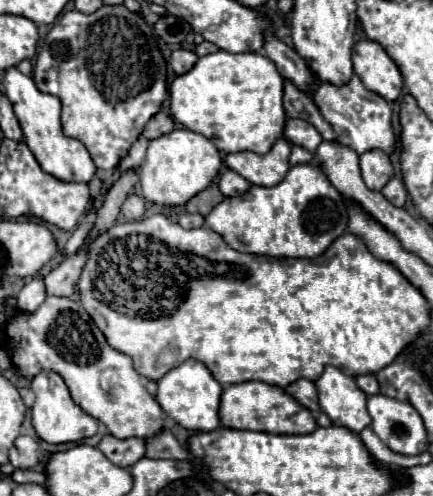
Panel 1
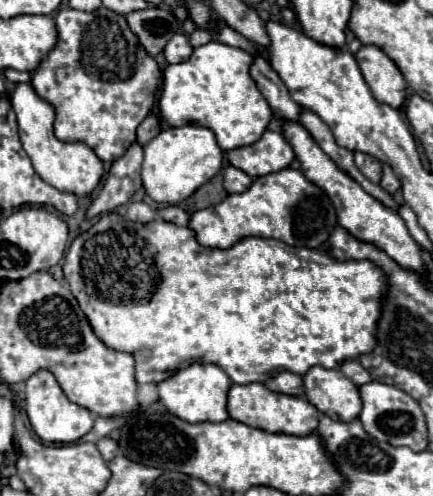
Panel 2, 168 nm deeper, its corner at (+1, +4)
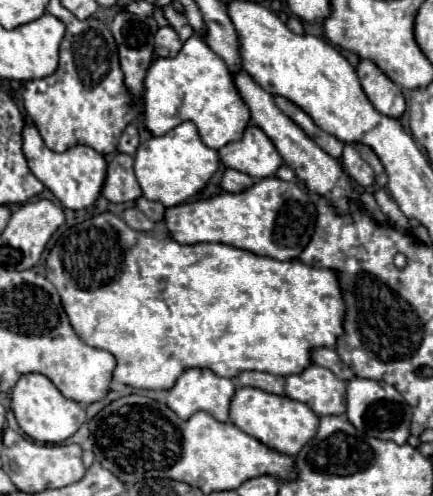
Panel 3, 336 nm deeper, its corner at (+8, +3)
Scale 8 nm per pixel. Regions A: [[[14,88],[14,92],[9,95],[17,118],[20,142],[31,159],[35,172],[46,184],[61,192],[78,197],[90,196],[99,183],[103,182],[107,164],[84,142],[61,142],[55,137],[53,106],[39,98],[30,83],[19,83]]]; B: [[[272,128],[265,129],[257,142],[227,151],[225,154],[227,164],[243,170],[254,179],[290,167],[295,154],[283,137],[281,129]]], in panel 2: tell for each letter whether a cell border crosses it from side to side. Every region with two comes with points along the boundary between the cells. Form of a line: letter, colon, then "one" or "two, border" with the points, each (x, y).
A: one
B: one

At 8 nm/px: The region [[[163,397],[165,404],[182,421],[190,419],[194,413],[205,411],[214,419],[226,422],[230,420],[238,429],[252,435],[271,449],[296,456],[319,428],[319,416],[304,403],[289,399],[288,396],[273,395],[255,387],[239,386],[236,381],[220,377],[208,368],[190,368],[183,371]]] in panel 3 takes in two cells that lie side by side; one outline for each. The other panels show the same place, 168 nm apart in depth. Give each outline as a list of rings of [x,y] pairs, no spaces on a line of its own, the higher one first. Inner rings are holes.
[[[190,368],[183,371],[174,384],[167,391],[164,391],[163,397],[165,404],[172,409],[182,421],[190,419],[194,413],[205,411],[214,417],[214,419],[226,422],[229,420],[229,406],[234,392],[236,392],[237,383],[227,377],[220,377],[208,368]]]
[[[237,385],[229,406],[229,420],[271,449],[296,456],[319,428],[319,416],[304,403],[288,396],[273,395],[255,387]]]

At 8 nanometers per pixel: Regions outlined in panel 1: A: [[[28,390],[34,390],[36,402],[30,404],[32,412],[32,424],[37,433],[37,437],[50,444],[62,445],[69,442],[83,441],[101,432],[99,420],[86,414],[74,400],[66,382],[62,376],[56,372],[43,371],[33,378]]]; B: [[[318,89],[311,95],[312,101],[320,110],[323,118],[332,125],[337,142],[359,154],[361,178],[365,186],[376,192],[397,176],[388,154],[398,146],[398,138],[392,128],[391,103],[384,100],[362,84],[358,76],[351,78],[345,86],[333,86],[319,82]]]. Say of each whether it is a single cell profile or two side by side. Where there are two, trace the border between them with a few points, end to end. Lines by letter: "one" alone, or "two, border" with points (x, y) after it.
A: one
B: two, border (387, 154), (382, 149), (374, 148), (366, 150), (359, 155)

